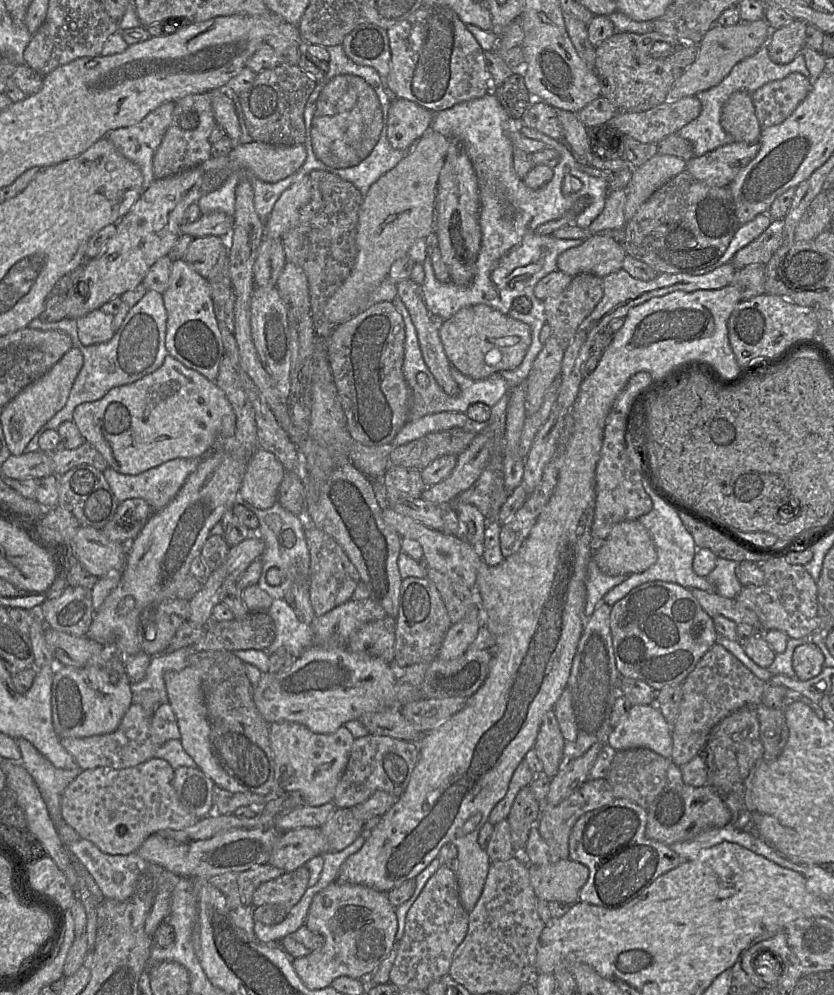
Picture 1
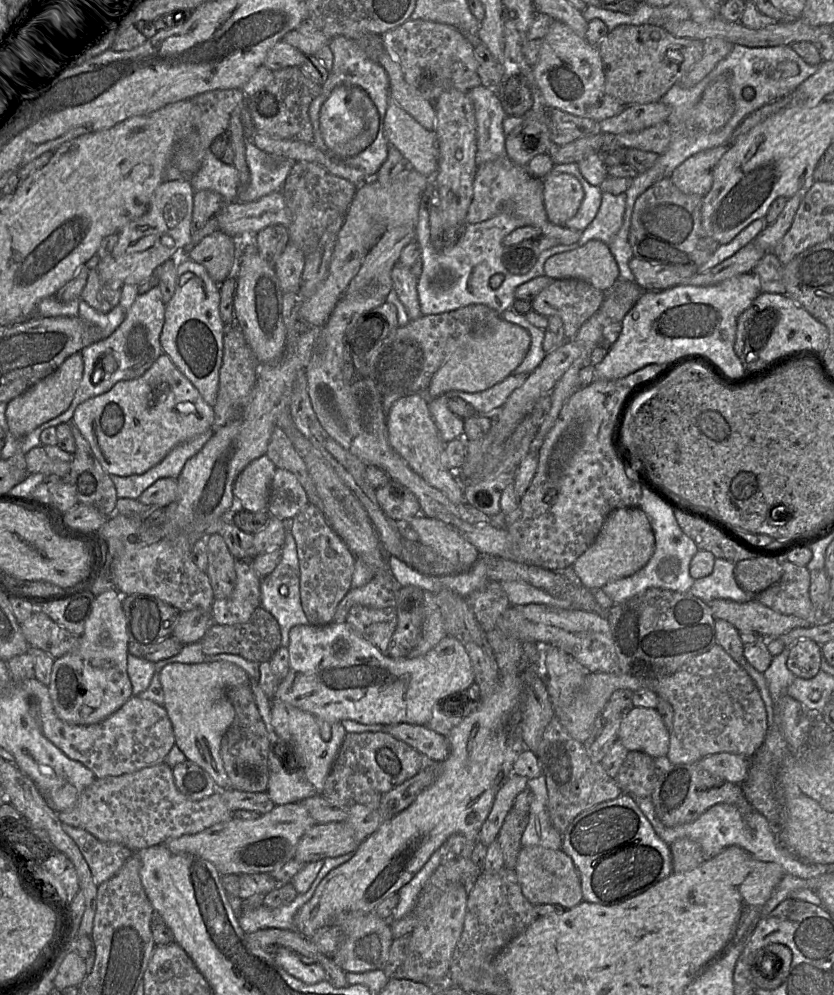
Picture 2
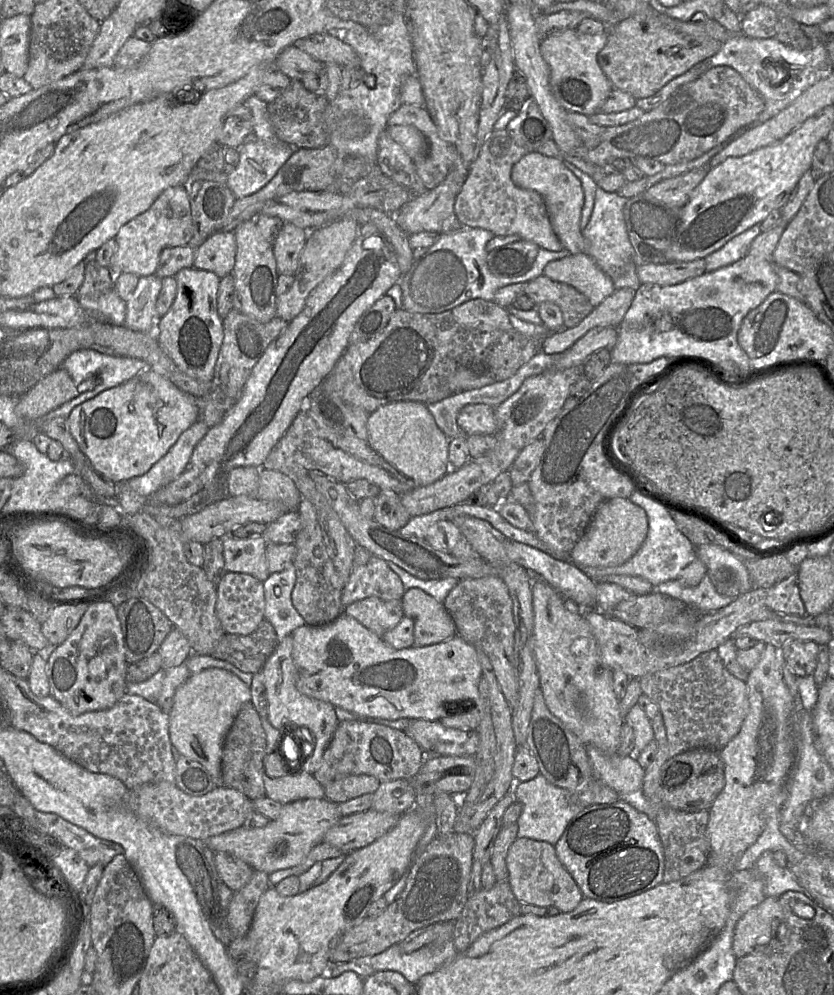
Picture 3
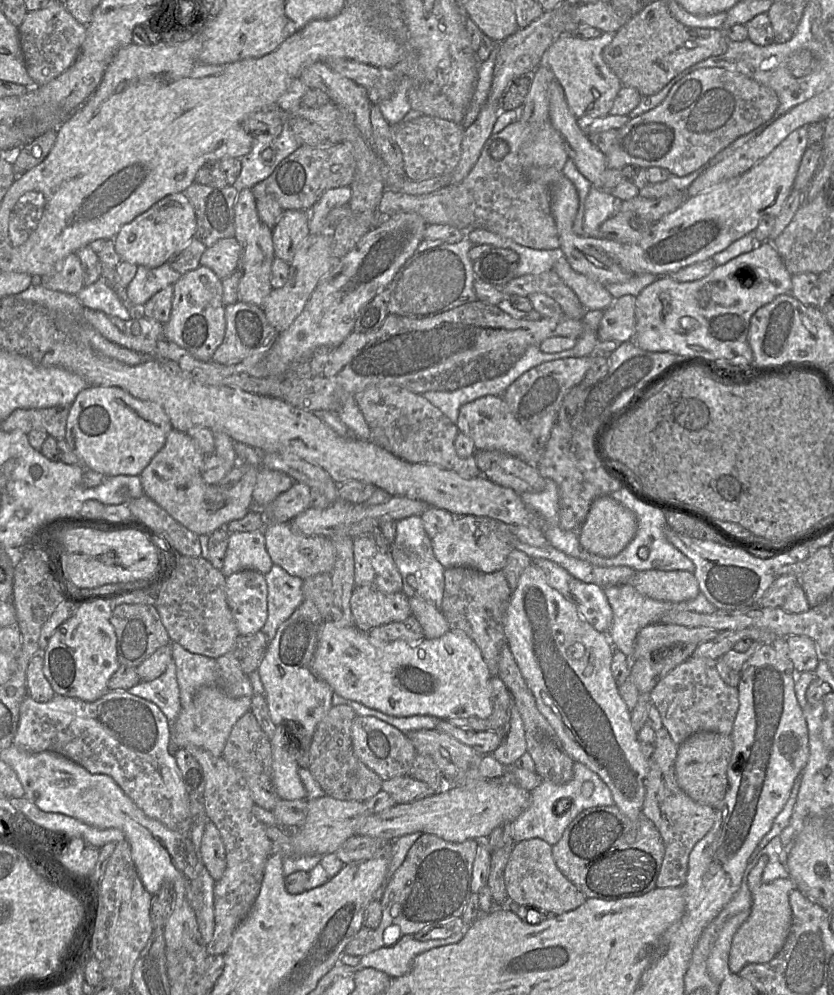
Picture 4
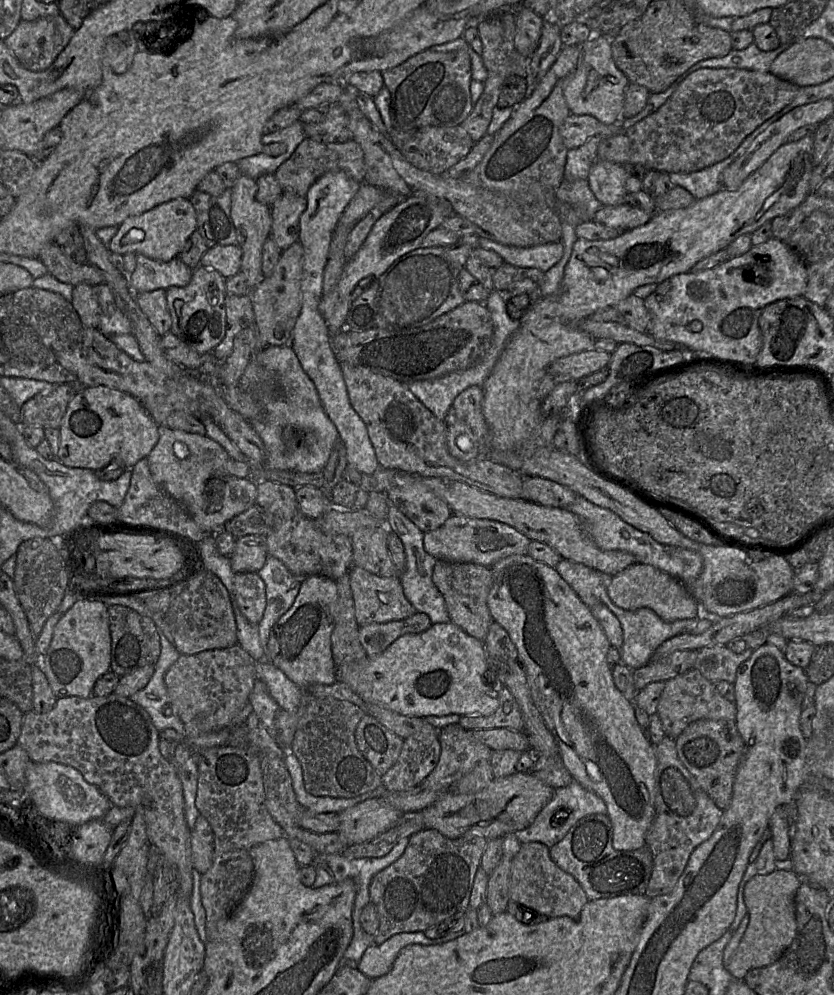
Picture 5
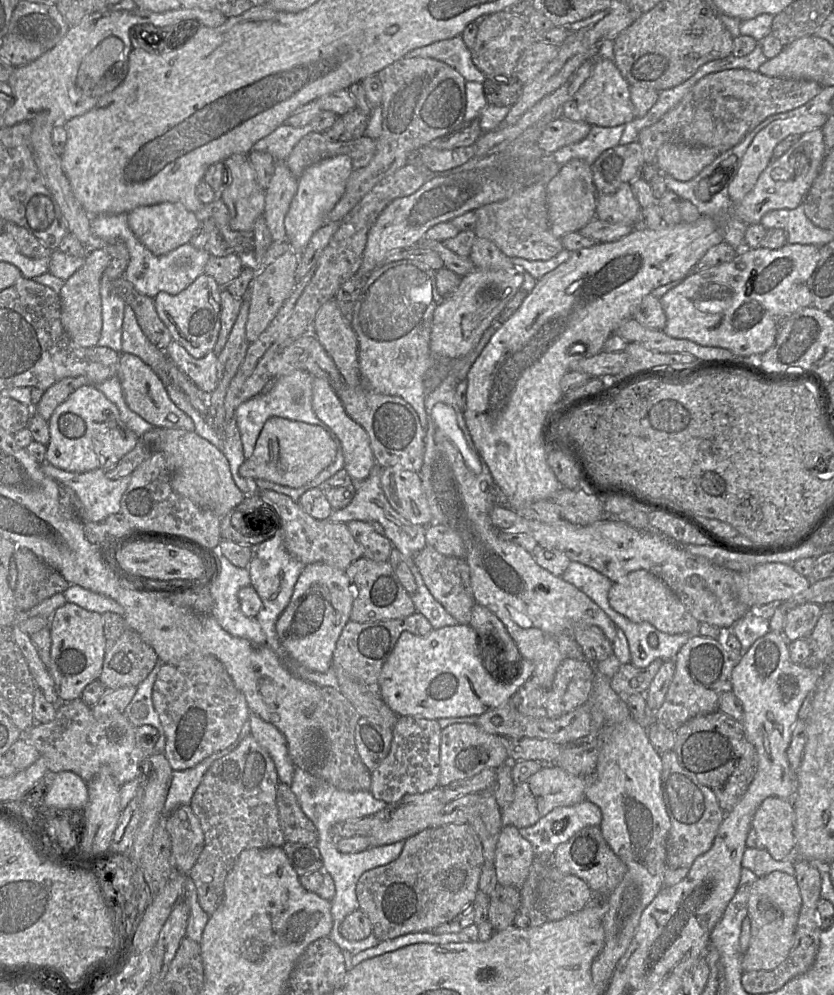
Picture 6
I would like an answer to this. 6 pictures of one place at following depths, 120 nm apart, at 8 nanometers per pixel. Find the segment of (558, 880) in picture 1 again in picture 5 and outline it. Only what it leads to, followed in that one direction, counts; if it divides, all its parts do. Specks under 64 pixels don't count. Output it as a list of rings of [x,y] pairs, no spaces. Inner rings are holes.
[[[537,841],[521,843],[519,851],[511,860],[509,897],[548,918],[579,916],[583,906],[589,901],[577,880],[552,860],[550,848]]]

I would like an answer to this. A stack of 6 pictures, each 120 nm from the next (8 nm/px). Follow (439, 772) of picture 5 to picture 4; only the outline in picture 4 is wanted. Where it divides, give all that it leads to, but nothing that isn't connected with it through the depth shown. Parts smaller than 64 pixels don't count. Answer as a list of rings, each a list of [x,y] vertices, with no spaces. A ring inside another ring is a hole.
[[[409,776],[383,780],[381,790],[387,792],[396,804],[414,802],[434,794],[427,783]]]

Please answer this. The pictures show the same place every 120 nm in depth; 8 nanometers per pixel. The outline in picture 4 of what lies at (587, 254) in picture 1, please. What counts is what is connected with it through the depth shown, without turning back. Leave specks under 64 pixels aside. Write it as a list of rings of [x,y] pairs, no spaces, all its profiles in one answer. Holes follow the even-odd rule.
[[[564,256],[553,267],[563,282],[570,287],[587,310],[605,310],[614,301],[607,287],[572,269]]]

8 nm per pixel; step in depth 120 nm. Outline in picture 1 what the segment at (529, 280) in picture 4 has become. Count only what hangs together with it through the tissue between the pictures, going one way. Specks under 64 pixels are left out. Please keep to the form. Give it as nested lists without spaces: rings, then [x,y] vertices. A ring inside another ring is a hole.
[[[583,273],[573,277],[570,285],[562,293],[543,301],[546,321],[564,350],[570,346],[579,326],[593,312],[603,293],[602,278],[591,273]]]

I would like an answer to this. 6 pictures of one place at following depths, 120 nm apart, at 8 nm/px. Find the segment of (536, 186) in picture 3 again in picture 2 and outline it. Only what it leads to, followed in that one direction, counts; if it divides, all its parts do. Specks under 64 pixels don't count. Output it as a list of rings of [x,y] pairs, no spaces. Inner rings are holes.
[[[549,173],[542,179],[543,201],[549,221],[565,226],[573,218],[583,199],[584,189],[580,181],[567,173]]]

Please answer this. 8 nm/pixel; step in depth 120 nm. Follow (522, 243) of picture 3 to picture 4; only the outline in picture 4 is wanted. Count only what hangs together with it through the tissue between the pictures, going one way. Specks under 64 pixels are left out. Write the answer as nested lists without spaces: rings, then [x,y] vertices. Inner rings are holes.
[[[492,247],[473,261],[473,270],[476,278],[503,287],[515,277],[518,261],[519,256],[515,251]]]

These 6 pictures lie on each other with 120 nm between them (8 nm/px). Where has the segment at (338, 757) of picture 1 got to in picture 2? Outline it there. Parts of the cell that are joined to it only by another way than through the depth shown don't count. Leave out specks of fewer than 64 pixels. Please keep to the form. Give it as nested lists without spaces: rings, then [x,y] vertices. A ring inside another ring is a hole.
[[[271,699],[271,725],[278,736],[281,747],[278,759],[288,767],[297,763],[297,773],[303,772],[306,779],[314,786],[319,795],[322,795],[325,780],[331,771],[340,747],[348,733],[341,723],[331,725],[332,736],[325,741],[321,737],[321,722],[313,714],[278,699]]]

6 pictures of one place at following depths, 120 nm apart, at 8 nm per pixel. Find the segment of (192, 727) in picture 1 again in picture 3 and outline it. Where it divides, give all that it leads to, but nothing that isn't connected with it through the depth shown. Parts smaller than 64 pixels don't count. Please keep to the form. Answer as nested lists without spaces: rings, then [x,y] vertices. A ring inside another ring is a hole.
[[[207,668],[191,674],[175,691],[169,712],[169,735],[180,754],[206,768],[214,788],[225,786],[221,770],[223,745],[243,704],[251,701],[251,689],[238,676],[221,668]]]

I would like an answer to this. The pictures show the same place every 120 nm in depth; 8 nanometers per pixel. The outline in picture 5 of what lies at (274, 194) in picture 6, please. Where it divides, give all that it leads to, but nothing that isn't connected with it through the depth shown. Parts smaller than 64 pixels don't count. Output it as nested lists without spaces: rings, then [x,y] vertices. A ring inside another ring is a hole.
[[[284,191],[270,207],[272,218],[270,237],[280,250],[283,251],[298,242],[299,220],[306,205],[305,197]]]

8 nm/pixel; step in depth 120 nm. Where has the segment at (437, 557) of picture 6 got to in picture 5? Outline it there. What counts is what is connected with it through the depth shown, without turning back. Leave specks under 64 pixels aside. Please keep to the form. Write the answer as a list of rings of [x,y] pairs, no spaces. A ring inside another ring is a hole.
[[[438,559],[433,568],[432,581],[444,598],[450,622],[483,642],[489,626],[494,621],[487,605],[487,598],[492,586],[491,569],[479,564]]]

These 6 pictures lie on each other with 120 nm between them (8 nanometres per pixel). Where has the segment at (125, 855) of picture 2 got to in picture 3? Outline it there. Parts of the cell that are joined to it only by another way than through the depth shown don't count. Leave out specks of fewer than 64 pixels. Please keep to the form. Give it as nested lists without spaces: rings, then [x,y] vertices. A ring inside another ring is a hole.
[[[36,810],[36,818],[39,821],[39,832],[51,835],[64,847],[75,850],[89,867],[96,864],[105,867],[116,855],[124,854],[124,848],[119,843],[99,838],[55,813],[44,813]]]

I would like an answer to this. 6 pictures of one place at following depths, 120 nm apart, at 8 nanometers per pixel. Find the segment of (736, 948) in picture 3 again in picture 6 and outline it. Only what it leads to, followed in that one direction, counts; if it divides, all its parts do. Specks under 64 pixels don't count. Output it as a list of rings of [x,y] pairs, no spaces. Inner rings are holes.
[[[773,871],[753,883],[748,900],[751,937],[742,956],[743,972],[772,970],[785,960],[794,943],[800,909],[801,895],[795,876]]]

